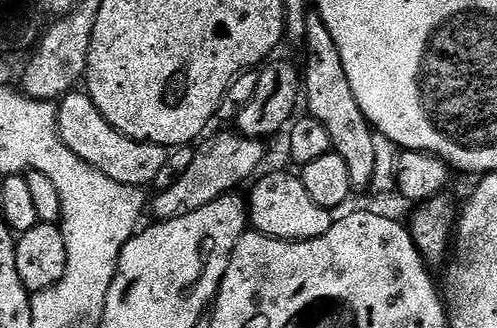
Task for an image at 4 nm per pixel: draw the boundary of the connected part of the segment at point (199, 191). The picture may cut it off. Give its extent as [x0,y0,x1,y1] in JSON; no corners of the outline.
[151,130,266,221]

